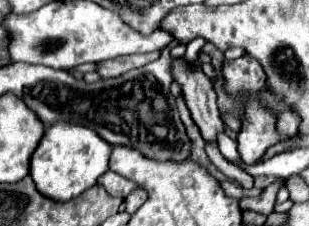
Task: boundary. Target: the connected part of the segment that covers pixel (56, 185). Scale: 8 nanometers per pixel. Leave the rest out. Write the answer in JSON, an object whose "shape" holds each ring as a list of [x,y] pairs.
{"shape":[[[53,123],[45,129],[37,149],[31,155],[29,175],[35,181],[35,187],[41,195],[53,201],[69,201],[81,195],[85,189],[93,187],[97,179],[109,169],[109,153],[111,145],[101,141],[97,133],[89,127],[73,125],[73,123]]]}

